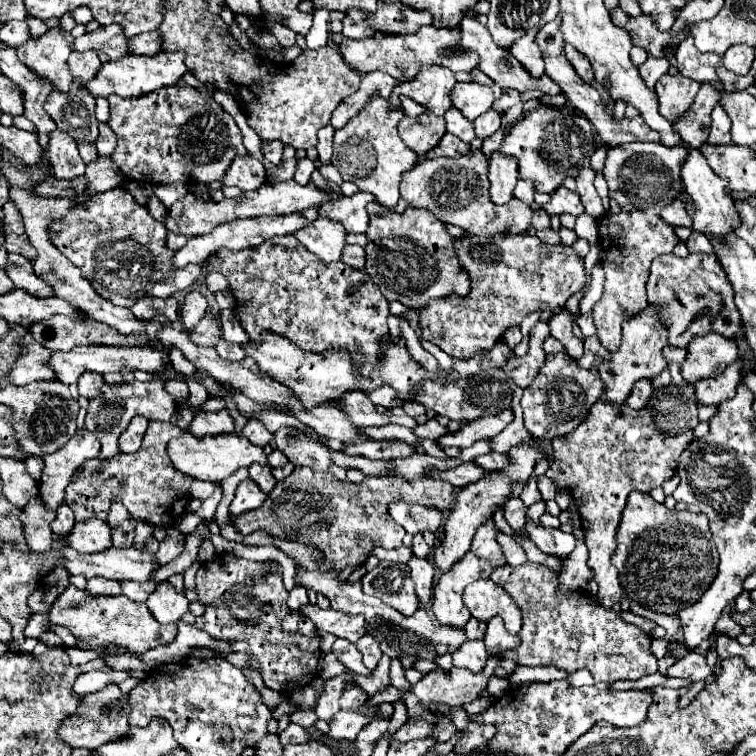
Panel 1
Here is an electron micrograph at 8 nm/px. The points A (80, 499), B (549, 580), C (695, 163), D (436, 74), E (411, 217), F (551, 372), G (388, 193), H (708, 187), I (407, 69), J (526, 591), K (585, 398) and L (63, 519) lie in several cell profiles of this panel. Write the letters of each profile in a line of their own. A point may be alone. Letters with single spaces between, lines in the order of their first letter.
A
B J
C H
D
E
F K
G
I
L

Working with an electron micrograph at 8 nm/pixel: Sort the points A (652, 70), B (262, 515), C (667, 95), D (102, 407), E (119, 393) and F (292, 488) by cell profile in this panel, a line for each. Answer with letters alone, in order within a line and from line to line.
A
B F
C
D E

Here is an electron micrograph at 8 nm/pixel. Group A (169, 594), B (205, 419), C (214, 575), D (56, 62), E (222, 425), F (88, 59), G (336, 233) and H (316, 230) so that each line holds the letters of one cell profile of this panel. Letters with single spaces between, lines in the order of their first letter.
A
B E
C
D
F
G H

